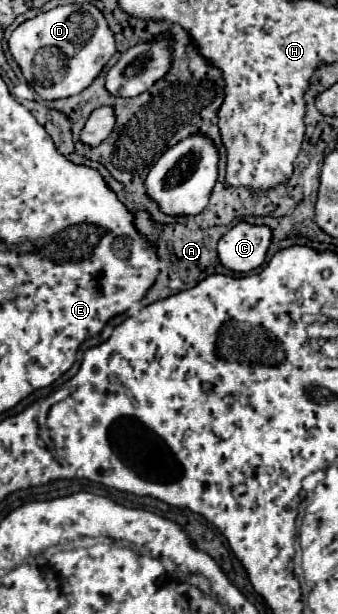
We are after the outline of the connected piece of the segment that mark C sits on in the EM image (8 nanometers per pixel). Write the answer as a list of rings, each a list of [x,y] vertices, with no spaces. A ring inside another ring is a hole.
[[[237,223],[219,241],[217,253],[223,267],[247,273],[263,265],[267,247],[271,243],[271,231],[265,225]]]

